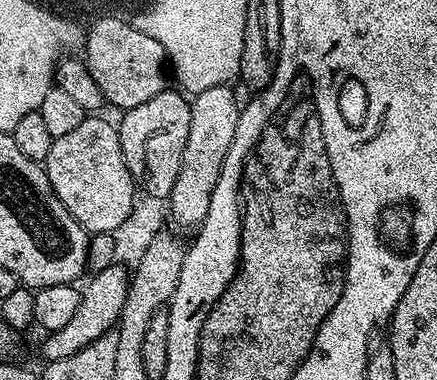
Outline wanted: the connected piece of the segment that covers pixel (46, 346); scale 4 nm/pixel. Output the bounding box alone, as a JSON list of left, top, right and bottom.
[40,264,130,363]

